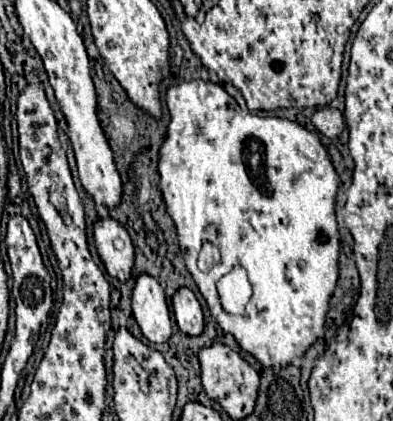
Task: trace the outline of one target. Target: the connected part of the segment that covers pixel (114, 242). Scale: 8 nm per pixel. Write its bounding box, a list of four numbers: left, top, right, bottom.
[94,217,134,283]

